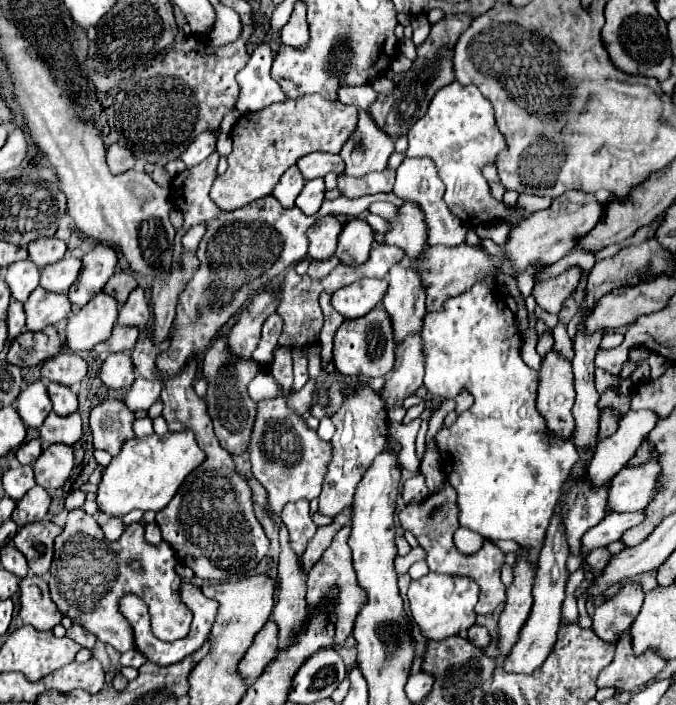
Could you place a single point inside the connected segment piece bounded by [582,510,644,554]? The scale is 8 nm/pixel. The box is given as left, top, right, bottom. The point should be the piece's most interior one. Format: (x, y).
(614, 525)

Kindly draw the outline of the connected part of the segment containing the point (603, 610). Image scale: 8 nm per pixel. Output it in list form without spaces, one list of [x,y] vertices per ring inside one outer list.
[[[626,584],[614,598],[600,604],[592,616],[592,630],[604,642],[616,642],[638,616],[644,602],[644,594],[638,584]]]

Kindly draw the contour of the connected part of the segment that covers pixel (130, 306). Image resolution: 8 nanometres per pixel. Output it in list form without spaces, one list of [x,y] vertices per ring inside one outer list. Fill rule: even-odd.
[[[136,288],[128,302],[120,308],[118,314],[118,324],[122,326],[136,326],[136,328],[146,328],[146,324],[150,322],[150,306],[144,298],[144,290]]]

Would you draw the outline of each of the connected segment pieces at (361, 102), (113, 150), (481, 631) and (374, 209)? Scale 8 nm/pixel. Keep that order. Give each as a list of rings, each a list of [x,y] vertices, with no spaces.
[[[368,84],[366,86],[358,86],[358,88],[342,88],[342,92],[338,92],[338,94],[340,94],[342,104],[350,104],[350,106],[364,108],[364,110],[368,110],[378,98],[374,88],[368,86]]]
[[[112,144],[108,148],[108,166],[110,166],[110,172],[114,172],[114,174],[126,172],[126,170],[130,170],[134,166],[134,162],[136,162],[136,158],[134,158],[134,154],[128,148],[124,148],[120,144]]]
[[[474,624],[474,626],[468,630],[468,640],[470,640],[476,648],[480,648],[480,650],[486,650],[488,644],[492,642],[486,626],[480,626],[480,624]]]
[[[384,201],[374,202],[370,206],[370,212],[376,214],[376,216],[380,216],[380,218],[384,218],[384,220],[392,220],[398,214],[398,206]]]

